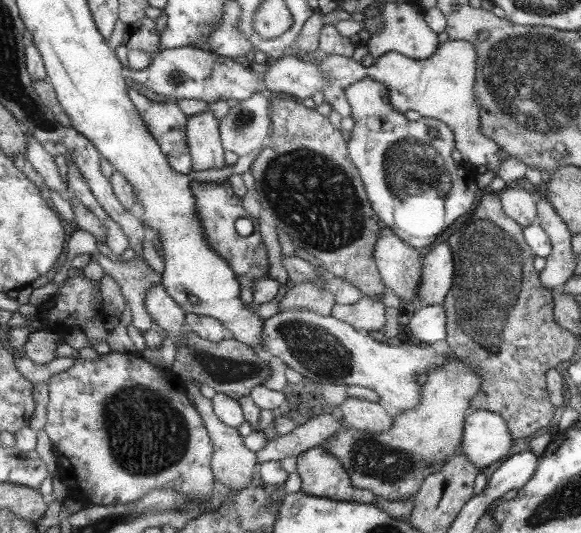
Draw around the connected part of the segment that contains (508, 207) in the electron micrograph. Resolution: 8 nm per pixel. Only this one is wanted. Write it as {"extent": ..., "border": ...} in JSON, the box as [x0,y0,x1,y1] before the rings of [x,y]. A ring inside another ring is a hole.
{"extent":[497,187,537,228],"border":[[[508,187],[497,194],[501,198],[502,210],[514,222],[526,228],[530,224],[537,222],[535,193],[528,192],[522,188]]]}

